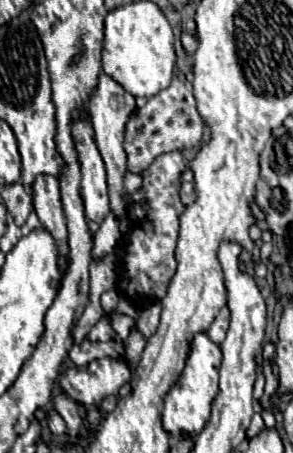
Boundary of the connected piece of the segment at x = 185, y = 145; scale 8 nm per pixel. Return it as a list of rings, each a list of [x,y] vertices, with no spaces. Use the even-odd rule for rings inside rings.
[[[174,76],[172,84],[160,94],[152,96],[144,108],[136,108],[126,124],[124,148],[128,154],[128,170],[140,174],[152,164],[152,160],[170,150],[188,150],[202,142],[204,122],[196,110],[196,100],[186,84]]]

